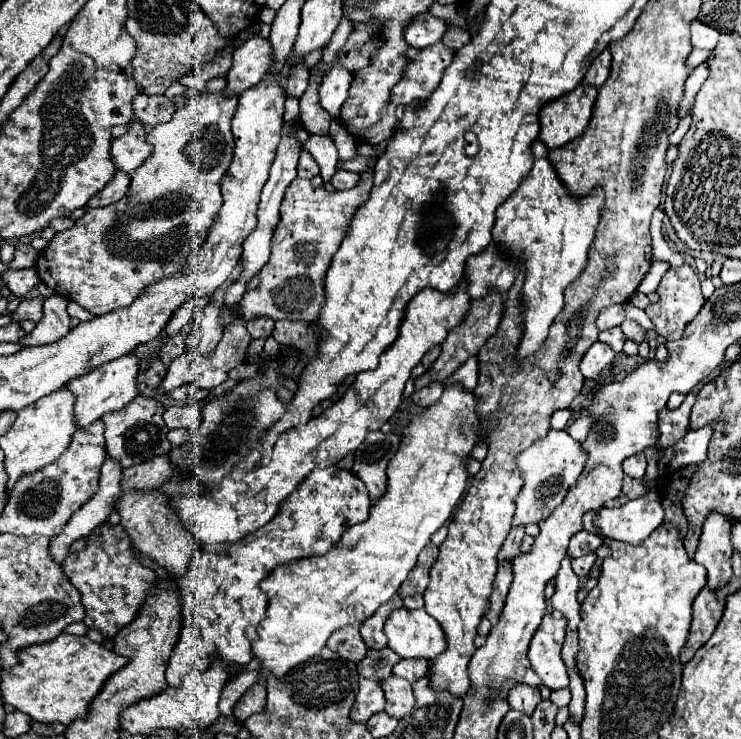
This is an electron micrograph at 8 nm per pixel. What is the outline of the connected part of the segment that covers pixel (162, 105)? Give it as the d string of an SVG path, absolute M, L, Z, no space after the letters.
M139 93L139 95L133 99L133 113L135 113L135 117L137 117L143 125L149 125L149 127L167 123L167 121L173 117L175 109L177 109L177 107L175 107L165 95L149 97L149 95L145 95L145 93Z

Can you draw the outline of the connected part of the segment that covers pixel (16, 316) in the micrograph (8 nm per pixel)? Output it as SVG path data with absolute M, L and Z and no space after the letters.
M41 295L41 297L35 297L35 299L23 299L23 301L19 303L19 307L11 313L13 323L21 323L21 321L25 321L25 319L37 323L39 317L43 317L43 315L41 315L41 313L43 313L43 301L45 301L43 295Z

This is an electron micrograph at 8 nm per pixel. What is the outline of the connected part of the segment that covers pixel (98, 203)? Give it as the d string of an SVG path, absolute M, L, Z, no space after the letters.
M117 171L117 175L105 185L105 189L101 193L97 193L87 203L87 207L107 207L107 205L119 201L129 191L129 183L131 183L131 177L127 173L123 173L123 171Z

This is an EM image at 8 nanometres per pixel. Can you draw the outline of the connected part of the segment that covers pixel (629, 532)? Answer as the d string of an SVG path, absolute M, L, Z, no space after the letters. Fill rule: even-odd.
M647 493L639 499L627 501L617 509L599 509L595 527L601 539L617 539L631 545L643 543L663 523L661 499Z

